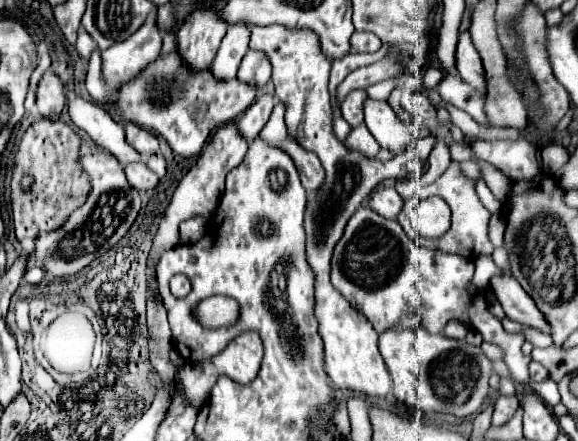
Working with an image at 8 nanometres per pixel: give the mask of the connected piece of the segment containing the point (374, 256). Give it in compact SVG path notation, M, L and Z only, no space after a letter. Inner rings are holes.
M362 205L348 221L342 239L338 241L332 257L332 285L374 325L374 329L386 331L396 325L404 313L416 313L432 333L442 333L448 321L460 321L476 329L486 343L494 343L504 353L504 363L510 369L510 377L522 385L530 387L542 401L550 407L560 403L558 385L552 379L536 383L528 375L530 357L524 357L522 333L508 333L500 319L494 315L476 313L474 295L470 293L475 266L473 260L462 255L452 255L436 249L426 249L416 245L414 239L406 235L402 225ZM450 269L468 269L468 271L450 271Z

